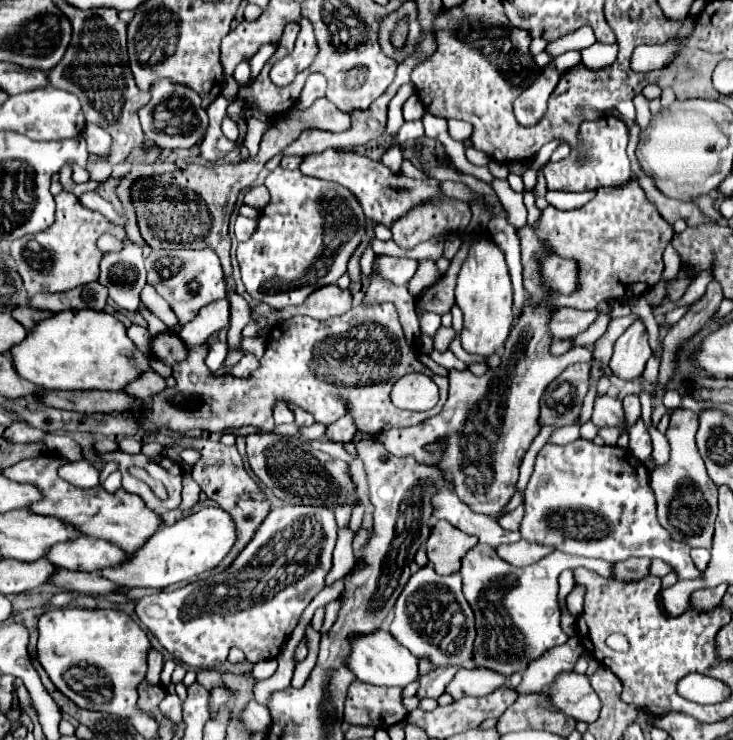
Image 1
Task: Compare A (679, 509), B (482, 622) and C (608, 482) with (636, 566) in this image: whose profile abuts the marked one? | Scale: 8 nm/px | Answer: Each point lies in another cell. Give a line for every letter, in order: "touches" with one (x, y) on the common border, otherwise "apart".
A: apart
B: touches (613, 571)
C: touches (633, 556)

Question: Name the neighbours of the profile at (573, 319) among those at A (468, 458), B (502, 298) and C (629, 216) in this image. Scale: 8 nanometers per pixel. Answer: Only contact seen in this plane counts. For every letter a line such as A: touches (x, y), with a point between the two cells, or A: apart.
A: touches (548, 323)
B: apart
C: touches (574, 308)

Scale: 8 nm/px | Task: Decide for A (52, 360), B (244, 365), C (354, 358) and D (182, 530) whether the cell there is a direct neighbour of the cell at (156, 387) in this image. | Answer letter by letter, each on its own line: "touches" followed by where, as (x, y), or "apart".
A: touches (136, 379)
B: apart
C: touches (156, 394)
D: apart

